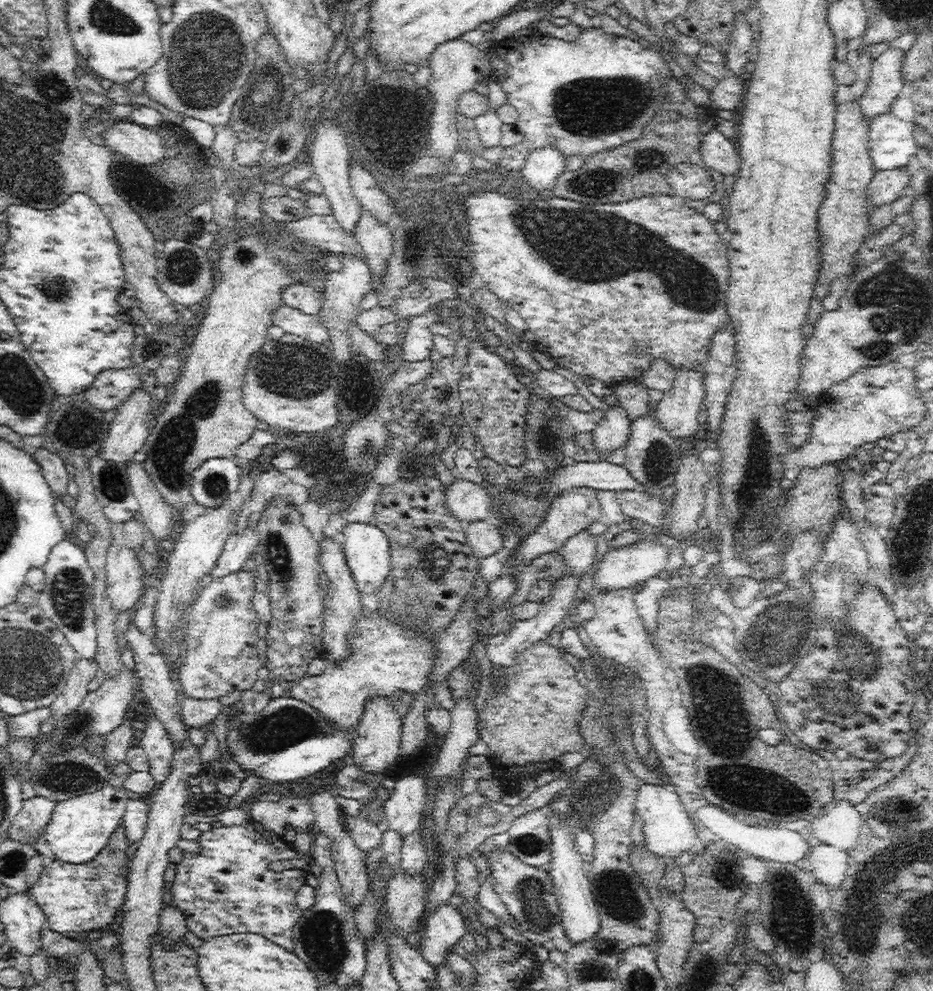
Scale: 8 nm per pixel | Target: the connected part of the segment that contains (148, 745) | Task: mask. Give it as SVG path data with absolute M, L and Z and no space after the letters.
M147 713L141 747L149 759L149 771L156 782L164 782L174 755L174 745L166 727L156 720L156 716Z

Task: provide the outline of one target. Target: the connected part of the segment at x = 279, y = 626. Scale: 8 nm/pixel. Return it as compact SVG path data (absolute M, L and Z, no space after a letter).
M276 498L266 504L266 509L258 520L257 545L258 554L265 560L265 568L269 575L267 585L267 594L270 597L272 617L267 626L267 651L265 652L267 660L266 666L270 675L277 676L284 680L298 680L308 675L310 661L314 658L323 656L323 634L324 634L324 600L323 593L319 584L319 557L321 554L320 544L314 540L308 528L303 524L303 515L291 508L288 500Z

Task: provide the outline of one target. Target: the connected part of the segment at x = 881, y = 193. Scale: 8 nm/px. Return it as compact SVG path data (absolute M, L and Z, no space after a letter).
M900 168L876 170L867 188L869 203L874 206L890 204L907 192L910 176Z

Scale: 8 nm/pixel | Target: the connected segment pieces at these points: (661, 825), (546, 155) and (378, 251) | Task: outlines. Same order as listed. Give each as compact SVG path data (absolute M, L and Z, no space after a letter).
M643 782L637 792L635 809L638 810L644 823L644 847L650 853L654 853L662 859L674 859L681 856L683 852L689 851L690 846L698 841L694 825L684 809L678 793L666 782L662 785Z
M546 146L535 148L526 158L526 164L524 164L522 169L516 173L516 177L519 177L523 184L530 185L532 190L542 191L554 187L558 176L565 171L564 168L568 168L568 166L566 166L566 158L564 158L564 155L562 155L556 147Z
M361 210L360 220L356 222L356 228L354 228L354 235L364 251L369 268L380 279L387 270L386 260L394 252L391 227Z

